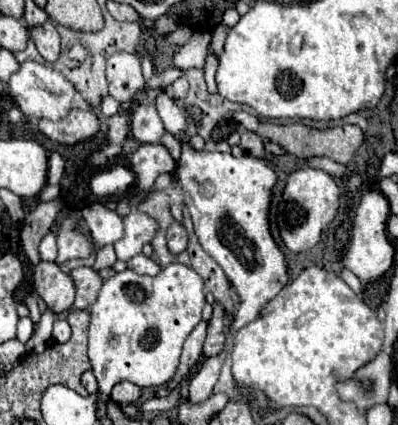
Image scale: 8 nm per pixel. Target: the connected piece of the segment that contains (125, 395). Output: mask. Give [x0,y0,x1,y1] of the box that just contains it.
[111,382,141,404]

